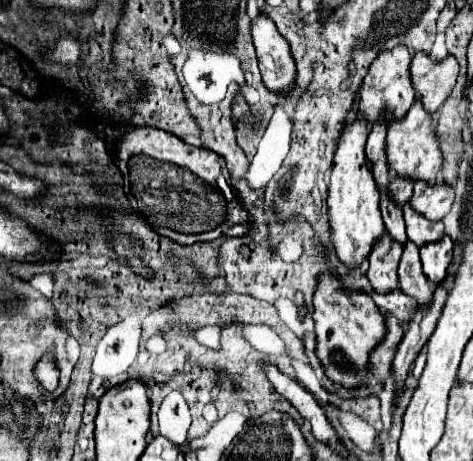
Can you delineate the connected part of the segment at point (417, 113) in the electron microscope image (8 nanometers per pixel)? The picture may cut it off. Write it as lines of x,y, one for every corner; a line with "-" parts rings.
416,100
402,120
394,120
388,126
388,136
386,136
386,162
388,162
388,172
390,176
398,178
410,178
410,180
426,180
430,186
436,182
436,174
440,172
442,166
442,154
438,148
438,138
436,130
432,124
432,116
422,108
420,100

